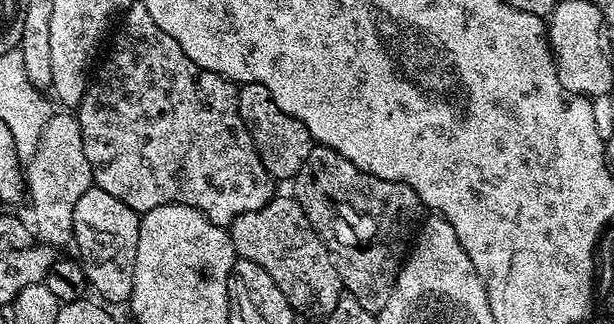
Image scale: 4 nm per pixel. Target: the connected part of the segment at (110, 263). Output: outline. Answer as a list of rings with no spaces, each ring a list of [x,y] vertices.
[[[93,185],[82,193],[78,205],[74,205],[72,238],[77,247],[80,264],[88,278],[88,286],[101,295],[101,300],[127,304],[134,289],[134,265],[138,253],[138,229],[140,215],[130,205],[118,201],[106,189]]]

